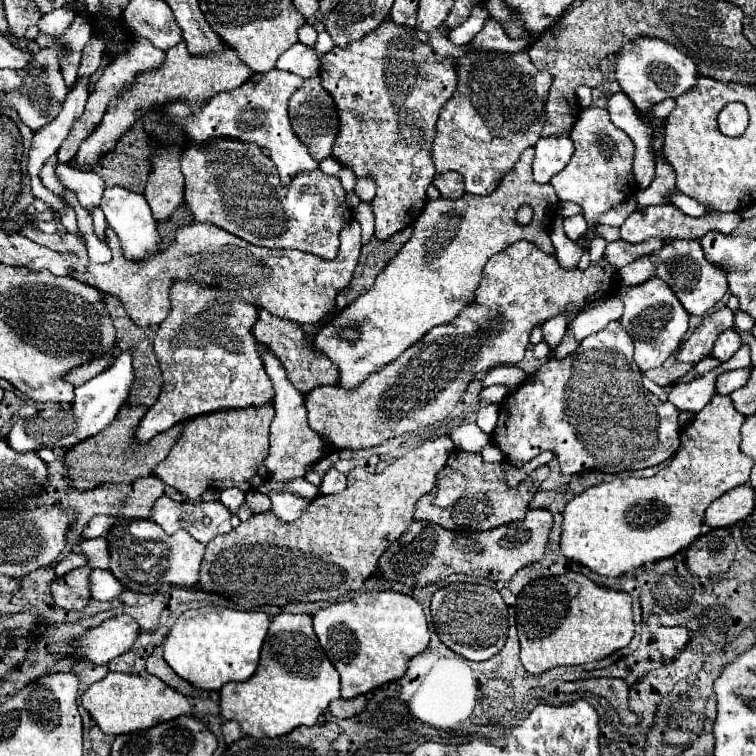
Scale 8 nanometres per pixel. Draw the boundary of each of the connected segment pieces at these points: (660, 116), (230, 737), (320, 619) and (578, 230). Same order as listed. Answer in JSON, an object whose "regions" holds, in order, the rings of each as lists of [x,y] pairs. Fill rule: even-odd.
{"regions":[[[[666,99],[666,101],[660,101],[658,105],[652,107],[652,113],[640,113],[640,109],[636,109],[636,113],[644,119],[644,123],[650,123],[652,119],[658,119],[658,121],[664,121],[670,111],[674,109],[674,99]]],[[[226,721],[222,725],[222,733],[224,733],[224,739],[226,739],[228,745],[234,743],[234,741],[238,741],[242,737],[242,729],[240,729],[238,721]]],[[[394,591],[362,593],[352,601],[320,609],[314,615],[314,631],[328,659],[340,673],[344,699],[354,699],[400,679],[408,669],[408,661],[422,653],[430,641],[422,605],[410,595]]],[[[574,215],[574,217],[564,219],[564,233],[572,241],[580,241],[584,237],[586,229],[588,229],[588,225],[586,225],[584,215]]]]}

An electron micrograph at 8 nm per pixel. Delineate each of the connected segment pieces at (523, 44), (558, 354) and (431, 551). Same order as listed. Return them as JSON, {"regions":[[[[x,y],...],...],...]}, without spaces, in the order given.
{"regions":[[[[488,19],[484,29],[474,37],[474,41],[470,45],[476,49],[512,53],[512,51],[524,51],[528,47],[528,41],[526,39],[510,39],[496,21]]],[[[566,333],[564,339],[562,339],[562,343],[560,343],[560,349],[554,351],[554,359],[562,359],[564,355],[572,355],[578,349],[578,345],[580,343],[574,337],[568,337],[568,333]]],[[[530,509],[526,513],[524,521],[514,521],[510,525],[502,525],[492,531],[478,531],[478,533],[476,531],[446,531],[444,527],[440,527],[436,523],[412,521],[408,531],[402,533],[402,537],[388,547],[388,553],[384,553],[380,557],[378,567],[380,567],[380,573],[384,575],[384,579],[404,583],[406,587],[424,587],[430,583],[438,583],[452,573],[486,577],[492,581],[508,581],[520,567],[532,565],[544,557],[552,523],[554,523],[554,519],[548,509]]]]}

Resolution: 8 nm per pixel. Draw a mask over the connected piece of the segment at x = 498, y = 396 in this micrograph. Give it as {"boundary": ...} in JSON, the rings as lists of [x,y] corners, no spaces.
{"boundary":[[[492,385],[492,387],[486,387],[480,391],[480,399],[488,401],[488,403],[502,403],[506,393],[508,393],[508,389],[504,385]]]}

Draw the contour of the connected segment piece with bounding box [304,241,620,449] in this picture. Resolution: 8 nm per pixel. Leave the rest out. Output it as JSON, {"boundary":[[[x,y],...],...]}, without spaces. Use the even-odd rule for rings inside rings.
{"boundary":[[[516,241],[486,263],[474,301],[454,321],[430,329],[418,343],[372,373],[356,389],[334,385],[306,393],[308,423],[324,439],[328,437],[332,449],[366,449],[442,421],[478,373],[522,361],[534,327],[568,309],[572,311],[568,321],[572,321],[584,305],[600,297],[612,297],[618,289],[618,269],[604,259],[584,271],[566,271],[536,245]]]}

